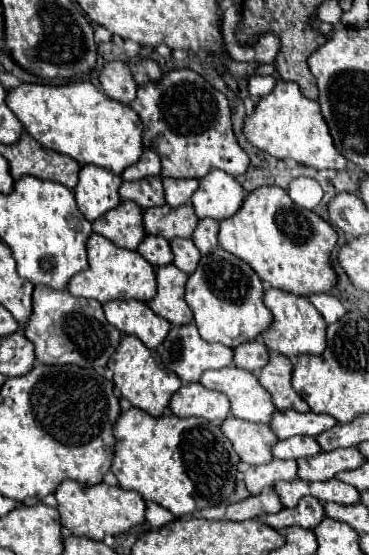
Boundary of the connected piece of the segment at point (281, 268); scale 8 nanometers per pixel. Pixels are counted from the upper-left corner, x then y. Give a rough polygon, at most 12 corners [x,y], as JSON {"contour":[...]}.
{"contour":[[280,187],[220,221],[222,249],[274,289],[338,283],[338,233]]}

